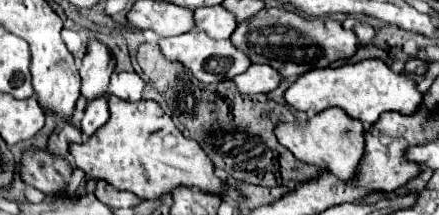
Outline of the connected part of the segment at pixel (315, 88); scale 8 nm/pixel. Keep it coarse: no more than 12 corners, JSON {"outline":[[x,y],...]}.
{"outline":[[381,59],[315,69],[285,91],[311,115],[341,107],[375,123],[413,115],[423,93]]}

